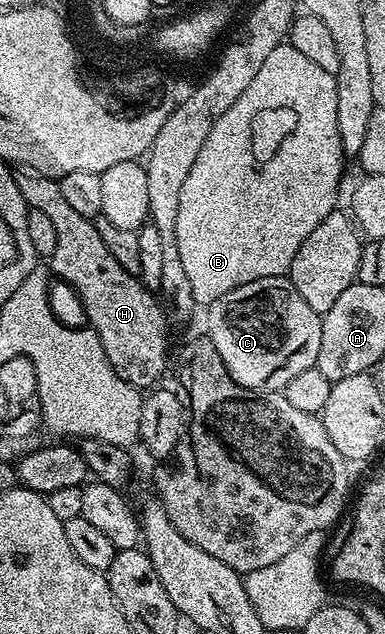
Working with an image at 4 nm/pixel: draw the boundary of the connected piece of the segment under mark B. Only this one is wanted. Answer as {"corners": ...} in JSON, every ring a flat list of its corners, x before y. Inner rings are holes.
{"corners":[[281,44,269,53,268,60,260,67,260,72,252,79,244,94,223,115,215,120,208,138,192,164,184,186,180,189,179,215,176,219,176,244,179,245,180,261,184,264,185,274,192,284,192,296,195,303,209,304,220,300,224,292,240,288,240,284,252,284,252,280,264,280,264,276,286,276,290,273,292,260,308,235,316,229,316,224,324,220,339,205,338,185,342,182,342,162,344,155,340,148,340,136,336,128,336,78,326,74,324,68,312,64,301,52,296,52,289,44]]}

